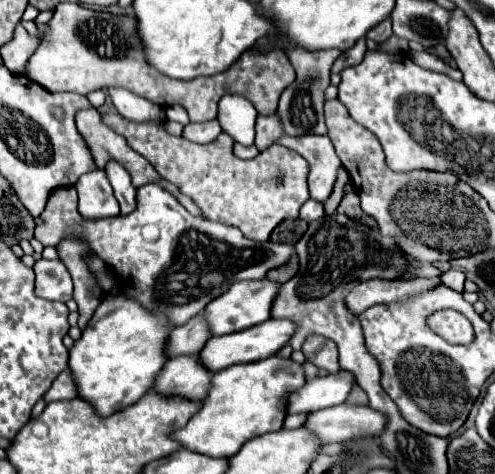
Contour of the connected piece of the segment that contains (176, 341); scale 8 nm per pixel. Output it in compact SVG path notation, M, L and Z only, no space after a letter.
M197 314L187 324L171 330L169 358L181 356L181 354L197 354L197 352L203 350L203 346L207 344L209 338L211 338L209 324L201 314Z

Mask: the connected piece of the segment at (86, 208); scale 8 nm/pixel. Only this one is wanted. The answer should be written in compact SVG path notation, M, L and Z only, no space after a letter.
M93 170L83 174L77 184L79 194L79 214L87 220L119 216L119 204L113 196L111 184L103 170Z

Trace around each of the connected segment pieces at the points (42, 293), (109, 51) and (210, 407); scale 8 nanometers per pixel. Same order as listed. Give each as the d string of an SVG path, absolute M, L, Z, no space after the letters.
M39 258L33 270L35 270L35 294L39 298L59 300L59 302L71 300L73 282L61 260Z
M69 2L59 4L53 18L47 22L45 38L27 64L27 76L49 92L89 94L99 88L125 88L161 106L183 106L189 112L191 122L213 120L217 116L217 102L225 94L241 94L259 114L275 114L281 92L295 80L293 66L285 52L275 48L273 42L265 52L247 50L229 70L217 76L173 80L147 64L135 14L111 14Z
M277 354L257 362L229 366L213 376L213 386L203 400L203 408L187 422L185 428L173 432L173 438L193 452L231 458L247 440L265 432L275 432L283 426L289 394L305 386L305 382L303 366Z

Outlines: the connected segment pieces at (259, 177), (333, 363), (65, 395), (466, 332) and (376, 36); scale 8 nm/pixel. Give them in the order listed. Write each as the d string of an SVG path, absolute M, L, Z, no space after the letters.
M105 114L103 118L107 124L111 124L111 128L115 132L119 132L127 138L127 144L135 152L139 152L153 164L153 168L161 174L161 178L175 184L181 194L189 196L207 220L237 226L251 240L267 242L273 228L279 222L283 222L285 218L299 218L299 208L309 200L309 190L307 190L309 164L297 152L293 152L281 144L273 144L271 148L267 148L265 152L255 156L253 160L239 160L233 154L233 140L229 140L229 136L225 136L225 134L219 134L219 138L209 144L195 144L195 142L185 140L183 136L167 134L163 130L163 122L161 124L133 124L131 120L121 118L119 114Z
M311 336L303 344L303 354L305 354L305 360L315 364L317 368L327 370L329 374L339 372L337 344L333 344L333 340L325 340L323 336Z
M65 368L53 382L53 386L49 388L49 392L43 396L43 400L49 402L57 402L57 400L73 400L77 398L77 384L73 378L71 368Z
M453 310L435 312L429 318L429 326L439 336L445 336L445 340L449 340L451 344L469 344L469 340L473 340L473 328L469 320L465 320L465 316Z
M387 18L387 20L383 20L379 26L375 26L375 28L367 34L367 38L375 40L377 44L381 44L381 42L385 42L391 34L393 34L393 32L391 32L391 20Z

